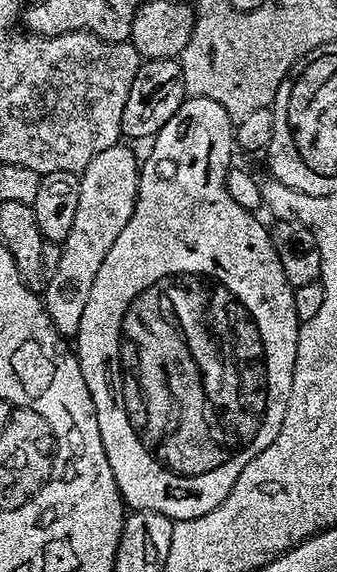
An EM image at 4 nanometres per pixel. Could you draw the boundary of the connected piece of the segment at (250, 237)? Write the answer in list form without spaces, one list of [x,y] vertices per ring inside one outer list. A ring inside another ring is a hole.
[[[186,97],[175,116],[171,116],[160,132],[153,135],[151,145],[149,155],[139,166],[141,179],[137,185],[137,203],[131,220],[127,220],[127,228],[123,228],[115,244],[111,244],[107,260],[103,260],[103,268],[99,268],[95,284],[91,284],[91,296],[87,296],[87,308],[83,308],[83,320],[79,320],[79,332],[75,335],[75,353],[83,380],[87,380],[87,392],[91,392],[91,400],[95,404],[103,452],[107,452],[107,464],[111,466],[126,507],[133,512],[161,513],[173,522],[182,522],[207,516],[207,512],[219,508],[219,504],[227,500],[227,492],[235,488],[239,472],[243,472],[243,468],[247,468],[247,464],[251,464],[251,460],[255,460],[255,456],[259,456],[259,452],[263,452],[263,448],[279,436],[283,416],[287,416],[287,400],[291,400],[299,323],[293,299],[294,287],[290,286],[287,276],[283,276],[283,264],[279,264],[275,244],[271,244],[269,226],[261,223],[254,211],[235,204],[235,200],[231,200],[231,192],[227,192],[225,187],[225,177],[234,165],[234,115],[229,114],[219,100]],[[189,182],[205,183],[189,190]]]

